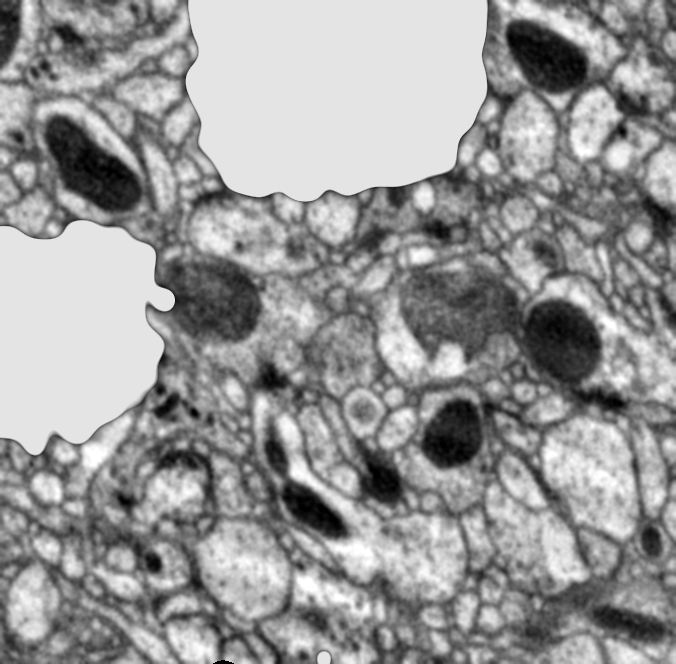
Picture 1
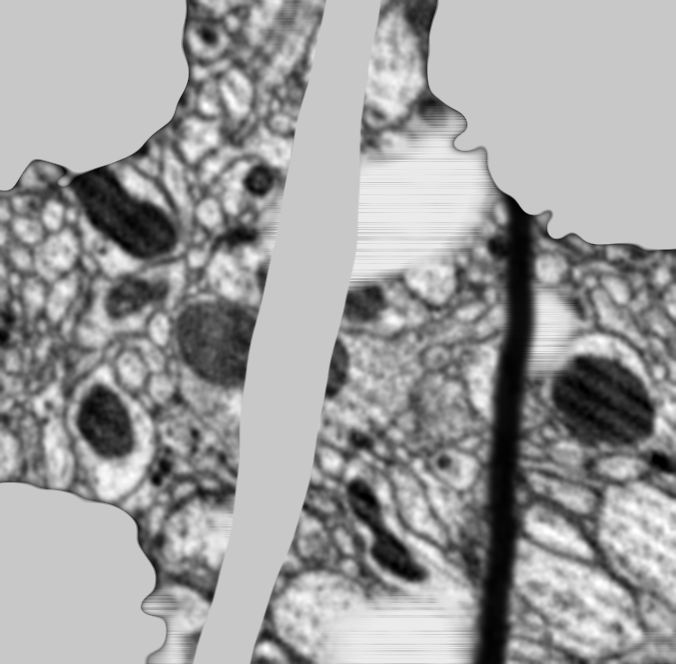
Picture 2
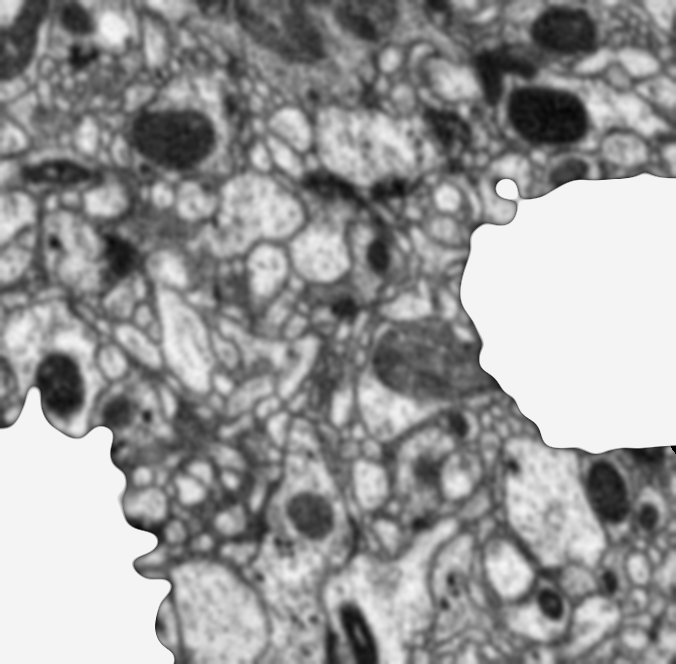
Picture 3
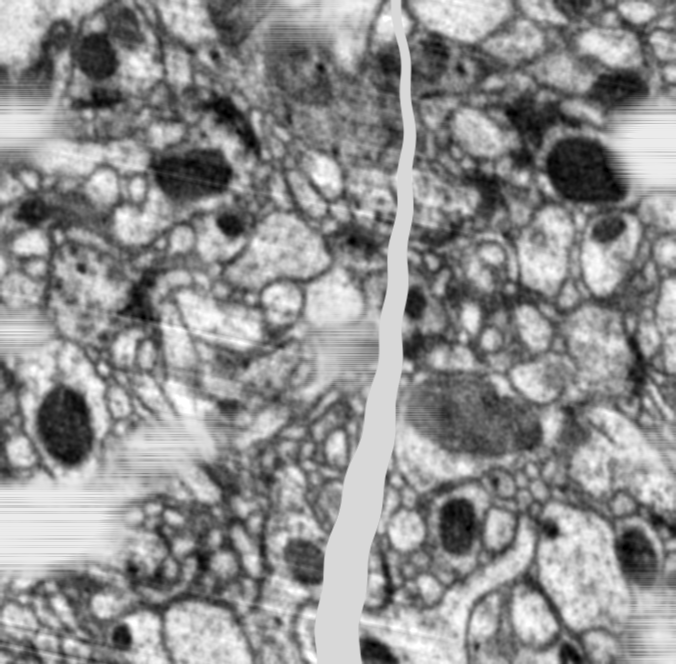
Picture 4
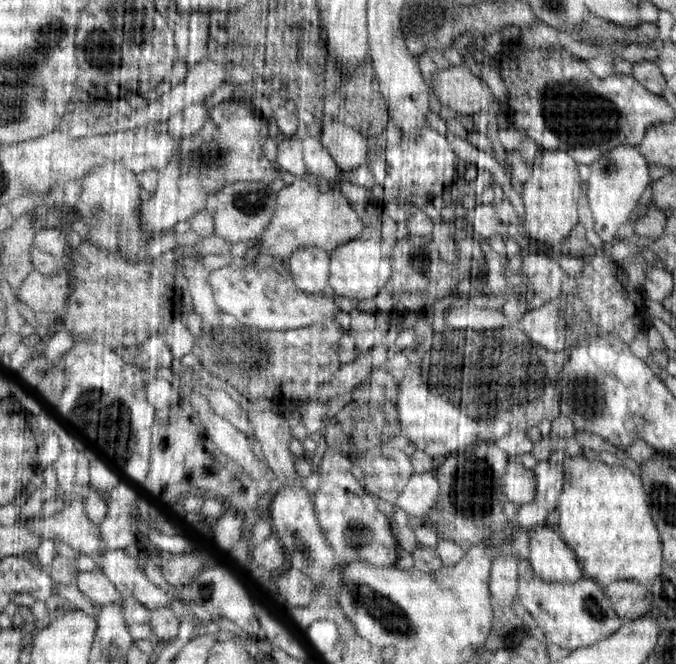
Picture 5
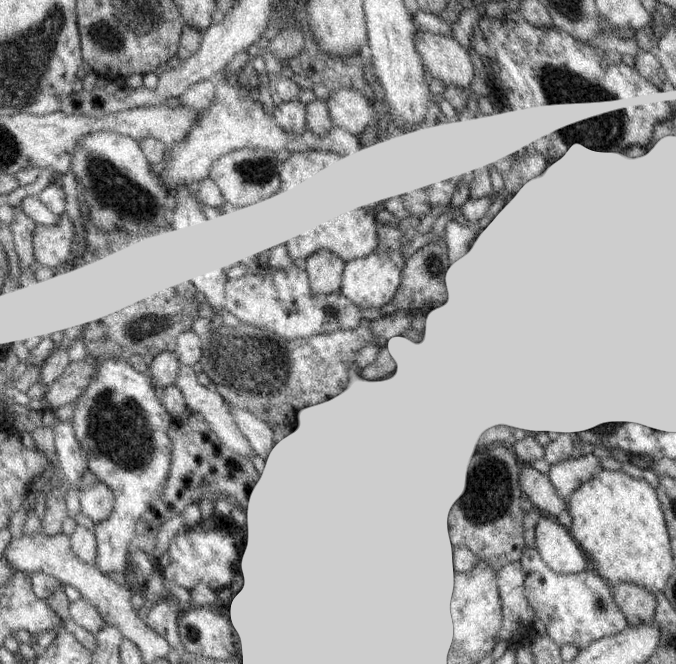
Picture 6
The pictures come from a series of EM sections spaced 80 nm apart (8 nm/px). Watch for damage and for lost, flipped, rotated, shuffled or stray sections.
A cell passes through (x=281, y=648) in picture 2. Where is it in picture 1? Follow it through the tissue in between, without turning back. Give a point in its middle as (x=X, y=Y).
(x=189, y=602)

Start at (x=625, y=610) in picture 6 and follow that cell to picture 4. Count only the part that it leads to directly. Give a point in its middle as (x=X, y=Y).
(x=600, y=648)

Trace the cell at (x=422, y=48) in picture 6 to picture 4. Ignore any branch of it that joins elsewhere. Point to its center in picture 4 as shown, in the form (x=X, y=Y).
(x=480, y=138)

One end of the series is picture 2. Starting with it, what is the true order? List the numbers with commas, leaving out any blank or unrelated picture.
2, 1, 6, 5, 4, 3

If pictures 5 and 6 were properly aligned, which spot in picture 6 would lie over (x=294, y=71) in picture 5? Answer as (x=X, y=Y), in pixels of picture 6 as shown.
(x=291, y=39)

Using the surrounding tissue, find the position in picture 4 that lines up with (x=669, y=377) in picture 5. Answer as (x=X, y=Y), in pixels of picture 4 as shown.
(x=661, y=439)

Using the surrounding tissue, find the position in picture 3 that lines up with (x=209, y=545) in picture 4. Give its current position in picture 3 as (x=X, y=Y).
(x=215, y=503)

